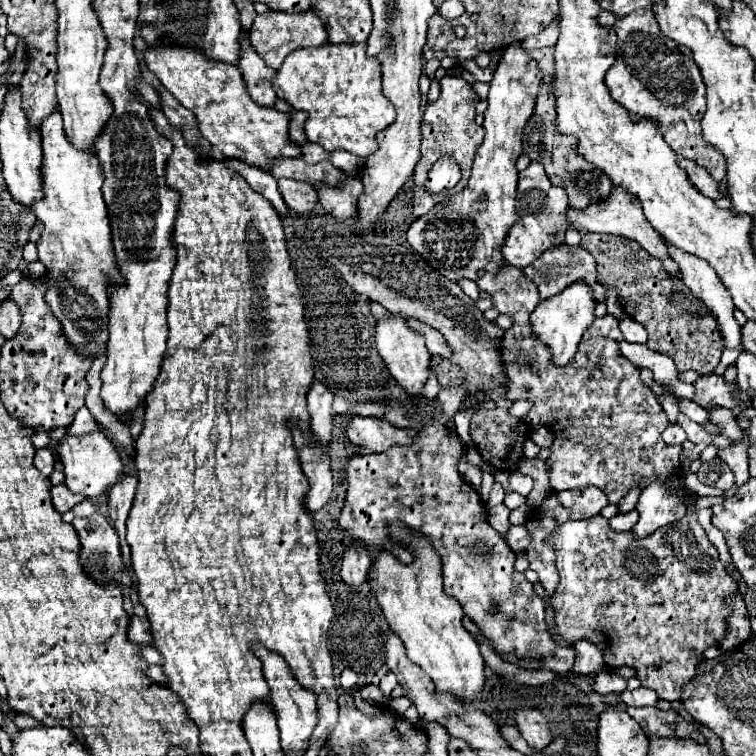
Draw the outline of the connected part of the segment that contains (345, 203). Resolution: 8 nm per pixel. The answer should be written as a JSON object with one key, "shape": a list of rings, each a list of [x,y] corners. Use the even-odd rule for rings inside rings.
{"shape":[[[346,179],[342,189],[320,185],[318,189],[320,205],[324,211],[338,219],[354,219],[358,213],[358,197],[362,195],[362,181],[360,179]]]}

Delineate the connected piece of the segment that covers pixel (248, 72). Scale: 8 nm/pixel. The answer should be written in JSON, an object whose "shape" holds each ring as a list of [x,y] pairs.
{"shape":[[[246,37],[240,39],[240,45],[242,45],[242,49],[240,49],[238,69],[242,71],[242,77],[244,77],[244,83],[246,83],[246,89],[252,97],[252,101],[258,105],[264,105],[264,107],[274,107],[278,97],[272,89],[270,79],[276,75],[276,71],[270,69],[268,65],[264,65],[264,61],[252,49],[252,45]]]}

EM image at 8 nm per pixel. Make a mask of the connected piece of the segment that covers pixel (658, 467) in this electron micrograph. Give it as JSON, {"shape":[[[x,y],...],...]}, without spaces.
{"shape":[[[510,265],[502,267],[498,275],[484,273],[476,283],[484,293],[492,297],[494,307],[500,313],[510,315],[514,319],[514,327],[508,329],[502,339],[502,363],[508,373],[506,397],[510,397],[512,401],[516,399],[532,401],[534,407],[524,417],[524,421],[532,429],[538,429],[542,425],[552,429],[556,439],[552,443],[552,455],[546,461],[552,467],[550,485],[556,491],[574,489],[580,485],[594,485],[608,495],[610,503],[620,503],[620,499],[628,495],[630,487],[638,483],[638,479],[646,479],[644,485],[650,481],[664,481],[668,487],[666,475],[680,471],[678,455],[682,447],[670,447],[662,441],[662,431],[668,427],[666,413],[660,407],[656,395],[640,381],[640,369],[620,353],[618,343],[606,337],[584,339],[580,341],[576,359],[570,365],[566,367],[550,365],[550,349],[538,339],[534,339],[530,333],[530,313],[538,305],[536,285],[520,269]]]}

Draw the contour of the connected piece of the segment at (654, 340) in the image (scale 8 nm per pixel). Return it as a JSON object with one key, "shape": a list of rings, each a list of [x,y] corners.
{"shape":[[[586,233],[580,247],[594,255],[598,265],[598,281],[604,287],[618,291],[616,297],[624,313],[646,327],[648,347],[652,351],[674,359],[680,373],[712,373],[716,369],[724,349],[718,323],[714,321],[710,309],[706,309],[706,305],[702,305],[702,301],[698,301],[698,297],[686,289],[684,281],[664,269],[662,261],[646,253],[636,241],[618,235]]]}

